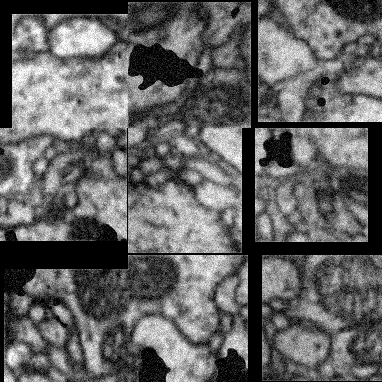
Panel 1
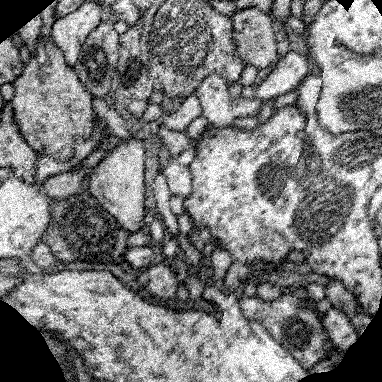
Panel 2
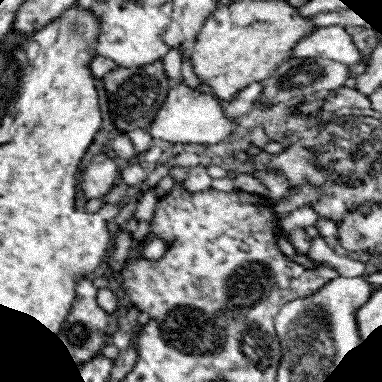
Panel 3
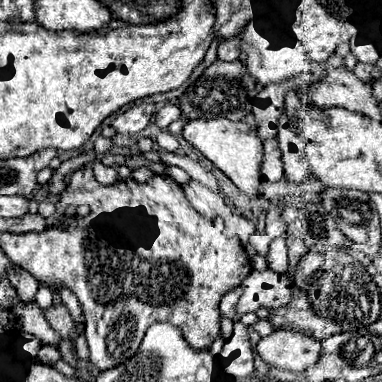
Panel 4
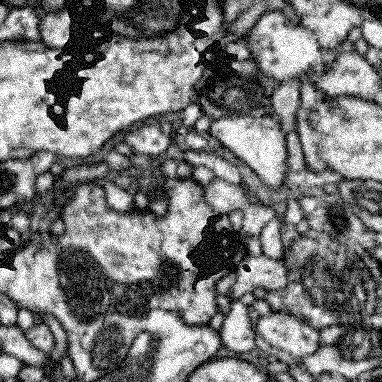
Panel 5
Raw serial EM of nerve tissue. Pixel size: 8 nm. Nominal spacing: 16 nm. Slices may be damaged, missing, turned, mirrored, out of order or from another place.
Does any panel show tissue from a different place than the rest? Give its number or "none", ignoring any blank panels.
none

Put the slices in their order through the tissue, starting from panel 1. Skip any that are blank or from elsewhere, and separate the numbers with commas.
1, 4, 5, 2, 3

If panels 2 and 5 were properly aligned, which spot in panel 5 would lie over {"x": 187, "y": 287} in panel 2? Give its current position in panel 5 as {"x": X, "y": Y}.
{"x": 126, "y": 156}

